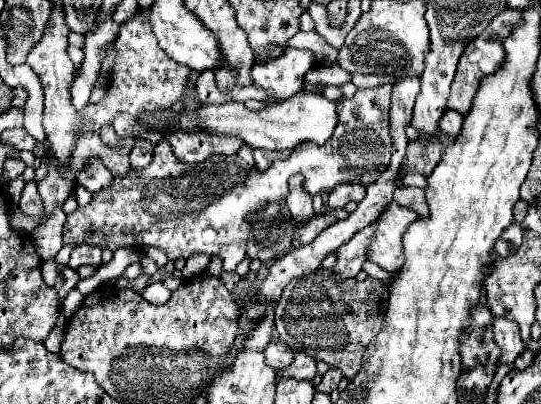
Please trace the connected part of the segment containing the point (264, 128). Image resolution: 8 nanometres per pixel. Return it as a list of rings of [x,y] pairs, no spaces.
[[[299,91],[295,97],[279,103],[279,105],[265,105],[261,111],[249,111],[243,103],[225,103],[225,105],[203,105],[199,109],[199,117],[187,117],[181,113],[173,125],[183,123],[185,129],[197,129],[203,127],[209,133],[221,133],[221,135],[237,135],[241,137],[249,147],[261,147],[271,151],[283,151],[283,149],[295,149],[295,145],[301,143],[315,143],[323,145],[335,125],[337,125],[337,105],[323,95],[317,93],[305,93]]]

